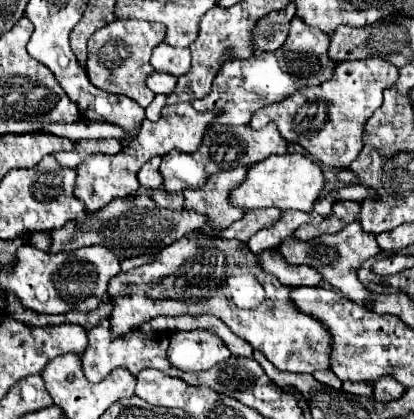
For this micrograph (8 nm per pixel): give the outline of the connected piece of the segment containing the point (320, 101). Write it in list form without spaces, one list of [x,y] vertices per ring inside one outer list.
[[[380,58],[338,62],[330,80],[314,88],[300,88],[286,100],[260,108],[258,112],[254,112],[250,126],[262,128],[268,122],[276,122],[280,134],[288,142],[300,144],[322,164],[334,168],[348,168],[350,162],[362,150],[364,124],[374,114],[374,110],[382,106],[384,88],[392,86],[396,80],[398,68]]]

